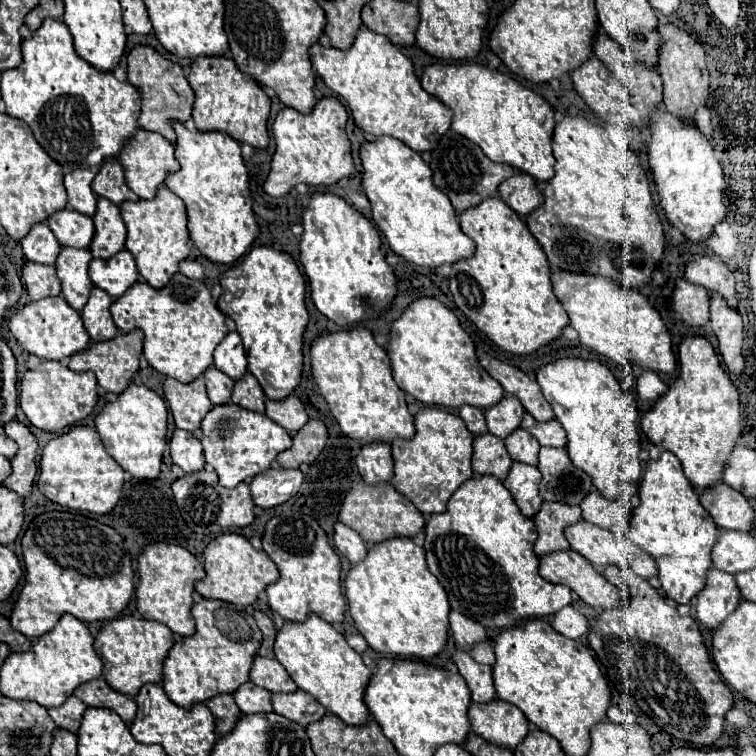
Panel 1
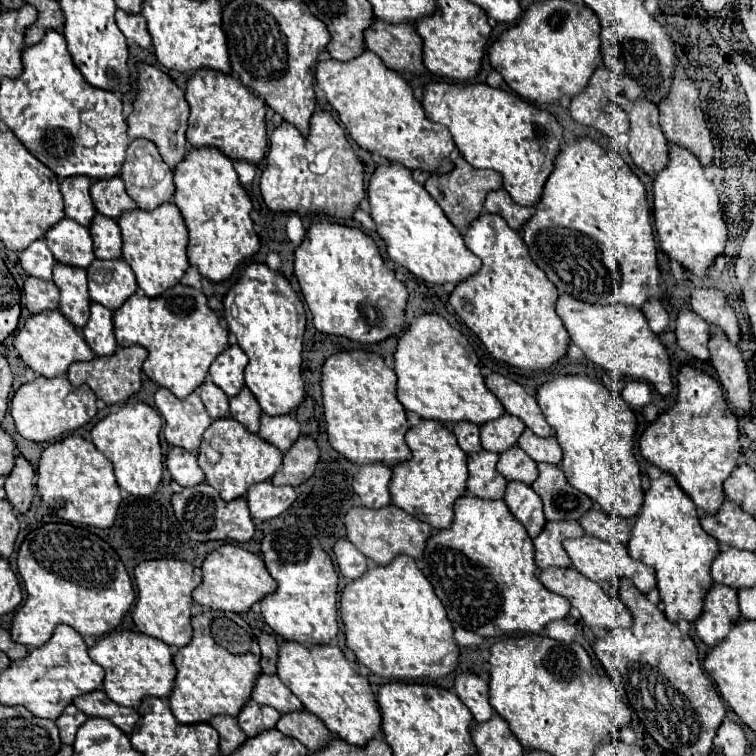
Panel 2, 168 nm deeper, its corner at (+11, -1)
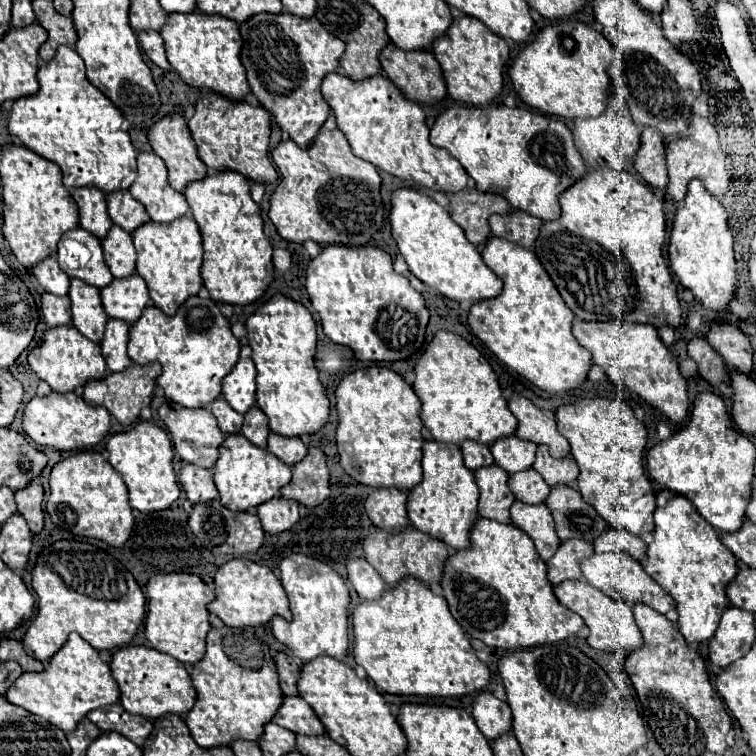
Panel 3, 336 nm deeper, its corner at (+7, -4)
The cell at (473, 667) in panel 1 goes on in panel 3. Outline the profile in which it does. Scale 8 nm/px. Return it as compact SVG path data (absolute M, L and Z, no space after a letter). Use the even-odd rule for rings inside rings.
M479 692L475 696L473 718L487 740L495 740L499 734L511 730L511 710L507 702L499 700L491 692Z

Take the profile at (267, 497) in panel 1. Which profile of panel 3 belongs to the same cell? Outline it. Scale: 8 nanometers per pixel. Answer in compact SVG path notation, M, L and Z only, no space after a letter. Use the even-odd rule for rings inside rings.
M273 498L257 506L257 516L263 524L263 530L269 534L277 534L289 530L299 520L299 502Z

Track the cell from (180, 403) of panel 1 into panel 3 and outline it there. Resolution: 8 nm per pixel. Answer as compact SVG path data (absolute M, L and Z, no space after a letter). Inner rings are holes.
M165 400L159 406L159 416L169 430L171 440L173 440L173 448L177 450L181 460L193 462L203 468L213 468L213 462L217 460L217 446L223 442L225 434L219 430L217 420L209 408L183 408L177 402Z

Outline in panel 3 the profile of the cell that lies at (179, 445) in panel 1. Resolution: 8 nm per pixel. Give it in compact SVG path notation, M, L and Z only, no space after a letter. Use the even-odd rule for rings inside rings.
M185 462L179 470L179 482L181 482L183 490L187 492L187 498L191 504L207 502L207 500L213 500L219 496L215 482L213 482L213 474L207 468Z

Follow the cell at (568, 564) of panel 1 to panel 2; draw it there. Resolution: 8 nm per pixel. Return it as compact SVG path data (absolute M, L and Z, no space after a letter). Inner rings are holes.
M551 567L543 573L539 573L539 581L551 593L557 593L557 595L565 597L571 603L571 607L575 607L581 613L581 619L587 627L601 627L605 631L621 631L621 629L629 629L633 625L633 617L629 615L629 609L619 599L607 595L599 583L589 581L587 577L581 577L575 569Z

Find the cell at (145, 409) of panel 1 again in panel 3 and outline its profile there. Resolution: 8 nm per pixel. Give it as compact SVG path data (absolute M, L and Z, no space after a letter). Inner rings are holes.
M139 420L131 430L113 434L105 448L109 452L109 464L123 476L123 482L127 484L129 502L133 508L139 512L155 512L169 508L177 500L179 486L171 466L173 448L167 434L159 426L151 424L149 420Z

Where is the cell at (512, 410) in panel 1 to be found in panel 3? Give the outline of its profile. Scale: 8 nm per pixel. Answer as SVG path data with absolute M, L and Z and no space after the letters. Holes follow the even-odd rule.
M515 434L503 436L499 442L495 440L491 444L491 454L495 458L495 464L501 466L507 472L519 472L533 466L537 446L533 442L521 440Z

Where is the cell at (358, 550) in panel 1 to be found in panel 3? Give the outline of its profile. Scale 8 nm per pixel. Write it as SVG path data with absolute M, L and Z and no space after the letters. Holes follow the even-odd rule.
M365 558L347 560L347 574L349 574L351 586L355 588L355 592L359 594L361 600L375 600L387 588L383 578L377 574L377 570Z

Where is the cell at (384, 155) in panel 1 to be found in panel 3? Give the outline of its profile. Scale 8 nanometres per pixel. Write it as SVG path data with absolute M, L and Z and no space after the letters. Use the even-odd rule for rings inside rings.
M397 188L391 192L391 234L403 254L411 274L421 282L453 300L477 302L501 292L501 278L487 268L479 250L465 238L465 232L451 220L449 212L431 196L415 188Z

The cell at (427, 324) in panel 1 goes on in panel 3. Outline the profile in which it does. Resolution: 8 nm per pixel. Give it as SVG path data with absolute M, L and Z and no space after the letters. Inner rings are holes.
M447 330L435 332L431 342L419 354L413 372L413 390L421 400L421 420L435 440L461 444L471 438L489 446L497 438L515 432L517 420L501 396L491 364L465 338Z

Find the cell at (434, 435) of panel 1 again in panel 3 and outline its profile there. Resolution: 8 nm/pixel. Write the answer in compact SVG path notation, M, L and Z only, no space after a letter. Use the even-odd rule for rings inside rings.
M425 440L423 444L423 480L407 492L409 522L429 536L443 540L455 550L469 546L469 528L477 518L479 488L473 472L463 464L463 456L457 444L443 444L437 440Z

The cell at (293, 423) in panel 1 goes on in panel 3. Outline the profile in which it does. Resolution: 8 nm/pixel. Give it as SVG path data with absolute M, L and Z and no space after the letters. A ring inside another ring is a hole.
M275 432L269 434L269 442L267 442L267 450L271 454L275 454L277 458L281 458L283 462L287 462L289 466L293 466L295 462L299 462L305 452L307 452L307 446L303 444L301 438L289 438L289 436L279 436Z

